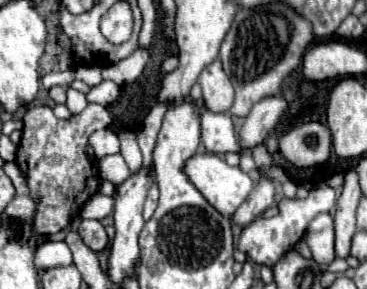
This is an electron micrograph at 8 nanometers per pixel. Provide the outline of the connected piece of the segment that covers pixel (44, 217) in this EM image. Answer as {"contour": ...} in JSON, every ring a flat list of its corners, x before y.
{"contour":[[88,103,88,107,72,115,70,119,58,119,50,107,30,107,24,115,22,141,16,153,16,165,28,177,32,197,38,203,36,231,58,233,66,229,82,211,86,201,98,191,100,177,96,161,86,153,86,139,92,131,104,129,112,123,110,113,104,105]]}

